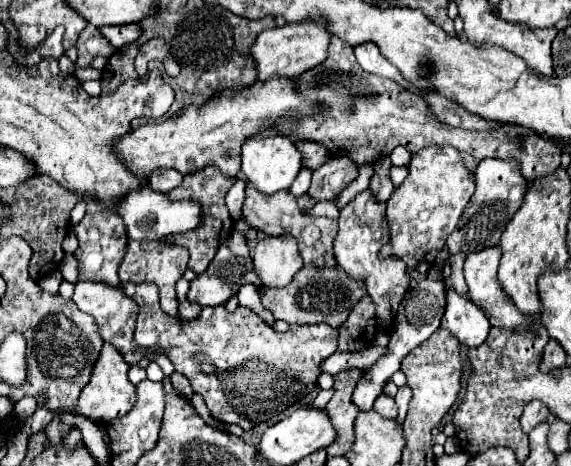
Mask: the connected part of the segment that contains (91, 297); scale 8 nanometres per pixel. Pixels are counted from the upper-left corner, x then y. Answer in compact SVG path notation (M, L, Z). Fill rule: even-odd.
M78 281L76 283L76 291L72 301L78 305L80 311L92 315L96 319L96 325L100 329L100 335L104 341L112 343L126 359L128 365L138 365L140 359L144 359L148 353L160 353L164 355L164 349L160 345L154 347L142 347L134 341L134 329L136 329L136 319L138 319L138 305L136 301L132 301L124 289L120 287L112 287L106 283L96 283L96 281Z

